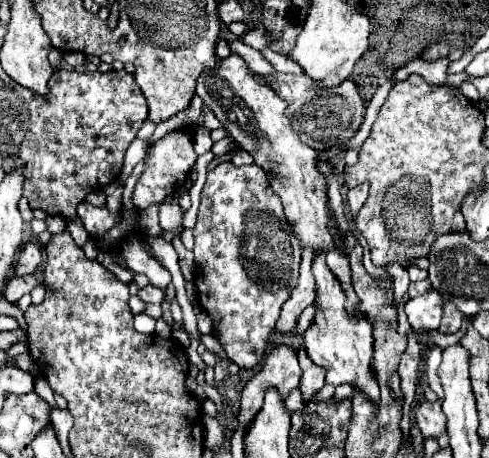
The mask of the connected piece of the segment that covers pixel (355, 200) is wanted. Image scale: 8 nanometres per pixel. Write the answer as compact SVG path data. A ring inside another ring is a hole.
M369 183L357 185L357 187L353 187L353 189L347 191L347 203L349 203L351 215L357 215L357 211L361 209L361 205L363 205L365 199L367 199L367 193L369 193Z

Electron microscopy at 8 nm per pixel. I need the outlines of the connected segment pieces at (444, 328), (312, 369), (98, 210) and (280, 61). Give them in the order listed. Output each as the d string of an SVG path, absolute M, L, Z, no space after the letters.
M445 305L445 313L443 313L443 321L441 321L441 333L457 333L461 329L465 321L465 315L461 315L457 311L457 307L453 305Z
M299 345L297 347L297 357L303 369L303 377L301 377L301 389L303 389L303 397L305 401L309 401L317 391L321 391L321 387L325 385L325 369L317 367L305 353L305 347Z
M83 201L79 207L77 207L77 217L83 221L85 229L89 231L89 235L93 239L99 239L105 235L105 231L109 231L115 223L119 223L119 217L113 217L109 213L109 209L105 207L95 207L87 201Z
M269 47L263 49L263 57L279 71L279 73L295 73L295 75L305 75L305 71L301 71L301 67L297 67L297 63L293 63L289 57L279 55L275 51L271 51Z

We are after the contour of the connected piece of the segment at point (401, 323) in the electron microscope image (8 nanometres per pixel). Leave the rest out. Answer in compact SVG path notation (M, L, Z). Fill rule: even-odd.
M406 293L403 297L403 301L402 301L401 305L399 305L399 309L397 310L397 312L398 312L398 314L397 314L397 323L398 323L397 331L398 331L398 333L401 333L401 335L405 335L405 337L407 337L407 333L409 333L409 331L411 331L411 327L409 327L409 321L407 321L407 319L405 319L405 313L404 313L405 303L409 299L410 299L409 294Z

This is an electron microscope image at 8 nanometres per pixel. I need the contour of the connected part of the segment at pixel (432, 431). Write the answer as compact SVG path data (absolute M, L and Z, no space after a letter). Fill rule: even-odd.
M425 401L415 407L415 417L419 423L419 429L425 439L433 437L439 439L447 427L445 427L445 413L441 411L441 401Z

